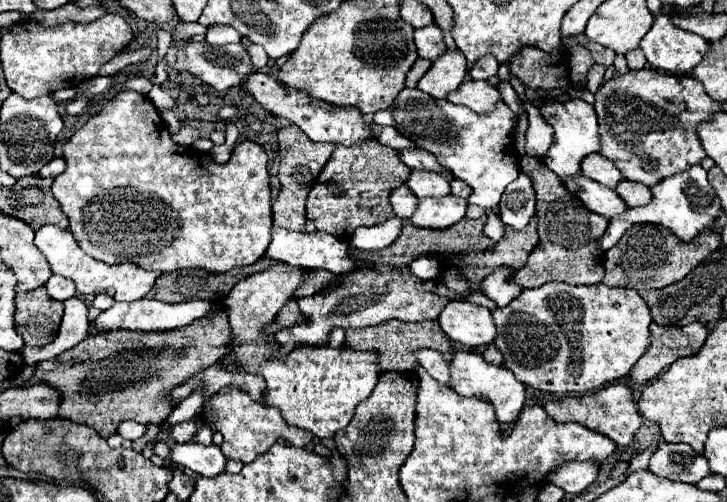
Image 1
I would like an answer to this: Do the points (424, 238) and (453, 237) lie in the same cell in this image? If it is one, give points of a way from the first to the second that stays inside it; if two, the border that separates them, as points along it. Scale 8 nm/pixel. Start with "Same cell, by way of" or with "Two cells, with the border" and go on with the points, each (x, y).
Same cell, by way of (439, 239)

